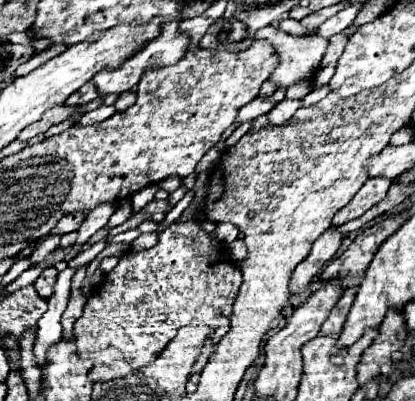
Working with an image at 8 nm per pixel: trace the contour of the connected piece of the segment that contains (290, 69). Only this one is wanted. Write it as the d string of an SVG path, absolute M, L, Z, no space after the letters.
M273 26L257 30L254 39L269 40L277 48L281 62L269 80L275 82L279 88L289 88L303 78L311 78L319 70L319 64L329 44L327 38L321 36L297 38Z

